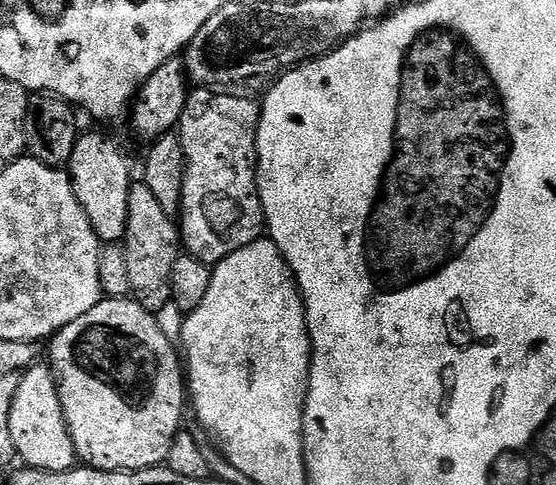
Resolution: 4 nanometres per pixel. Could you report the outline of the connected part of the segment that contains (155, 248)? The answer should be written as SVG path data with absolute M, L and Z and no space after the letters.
M144 181L131 182L128 193L128 225L124 240L128 257L128 285L130 295L149 311L162 313L171 302L172 265L180 254L180 227L164 208L156 202L152 189Z

